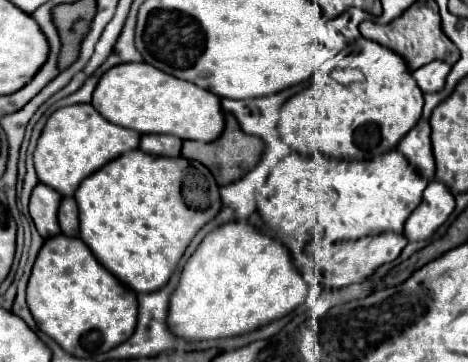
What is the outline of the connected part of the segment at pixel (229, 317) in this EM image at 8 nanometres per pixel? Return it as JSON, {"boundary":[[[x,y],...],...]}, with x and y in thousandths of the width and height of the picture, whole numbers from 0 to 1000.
{"boundary":[[[494,613],[489,624],[472,624],[472,635],[447,641],[417,702],[391,735],[382,785],[365,812],[357,901],[370,928],[391,939],[464,939],[515,928],[613,873],[639,840],[647,840],[652,812],[656,779],[626,740],[618,696],[596,669],[549,641],[528,613]]]}

